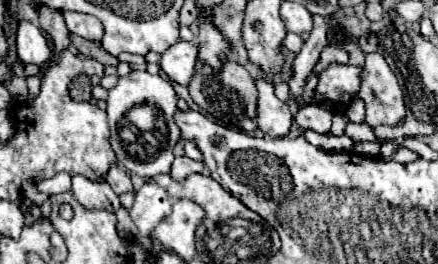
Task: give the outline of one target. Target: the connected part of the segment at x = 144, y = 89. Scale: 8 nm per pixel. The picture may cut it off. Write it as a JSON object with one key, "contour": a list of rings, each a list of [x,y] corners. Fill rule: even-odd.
{"contour":[[[134,70],[128,76],[120,78],[120,82],[108,92],[108,122],[110,128],[118,126],[124,114],[134,106],[156,106],[162,110],[166,124],[174,124],[176,112],[176,92],[170,80],[162,76],[152,76],[142,70]]]}

